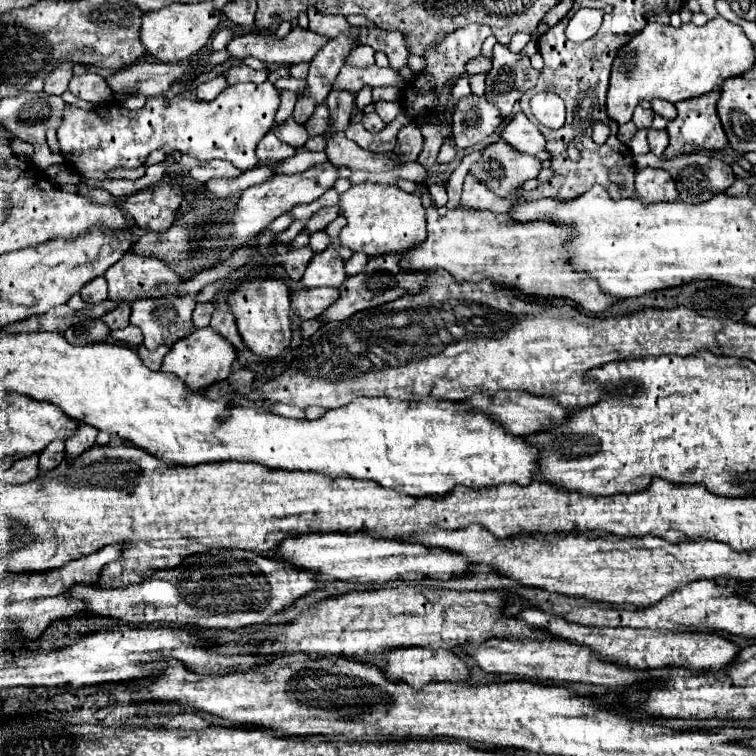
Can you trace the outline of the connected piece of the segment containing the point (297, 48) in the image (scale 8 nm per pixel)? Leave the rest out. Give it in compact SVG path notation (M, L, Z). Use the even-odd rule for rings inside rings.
M293 25L285 39L277 39L275 35L263 37L259 31L235 37L229 41L227 51L231 53L231 57L251 55L263 63L293 65L301 61L309 63L319 53L323 43L327 43L327 37Z

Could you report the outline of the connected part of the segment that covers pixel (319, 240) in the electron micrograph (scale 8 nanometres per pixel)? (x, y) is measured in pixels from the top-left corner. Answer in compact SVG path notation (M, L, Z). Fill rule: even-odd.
M319 231L319 233L313 233L313 235L311 235L309 247L313 249L313 253L319 253L319 251L323 251L329 243L331 243L331 241L329 241L329 235L325 235L325 231Z

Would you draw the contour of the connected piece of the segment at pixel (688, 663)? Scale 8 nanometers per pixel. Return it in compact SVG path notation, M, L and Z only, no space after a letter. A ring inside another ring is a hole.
M551 617L549 619L549 633L555 637L581 643L591 647L595 653L601 653L603 657L619 663L629 663L635 669L661 669L661 667L685 667L691 671L719 671L731 661L737 659L739 647L717 635L717 633L705 633L697 629L685 629L685 631L651 631L651 629L633 629L633 627L587 627L579 623L571 623L565 617Z

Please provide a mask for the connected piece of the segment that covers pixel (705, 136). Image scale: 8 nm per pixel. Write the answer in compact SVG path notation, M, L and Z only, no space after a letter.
M711 91L707 95L701 95L701 97L689 99L689 101L685 99L683 103L677 103L679 115L673 121L669 121L669 125L667 125L671 141L669 141L669 147L663 153L663 159L695 153L695 151L701 151L701 149L723 151L727 147L727 137L725 137L725 131L723 131L723 127L719 123L717 109L715 109L717 99L719 99L719 91Z

